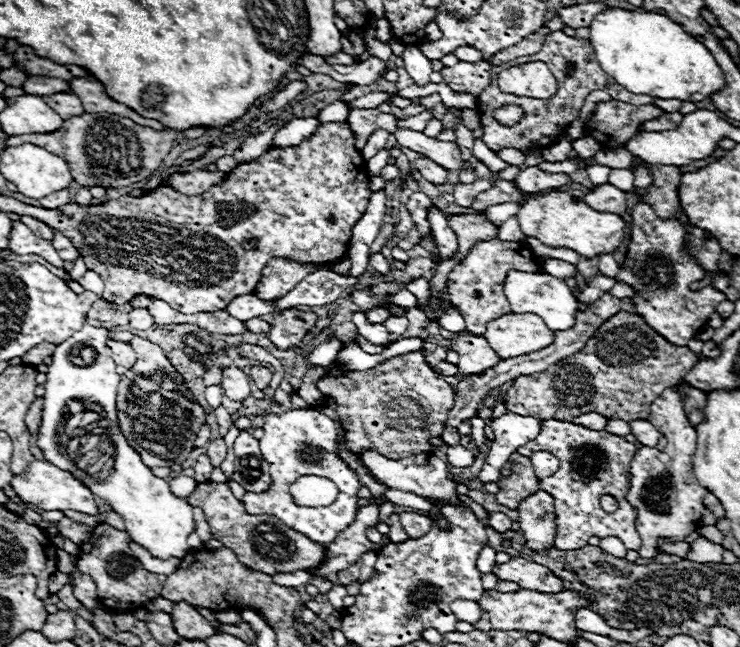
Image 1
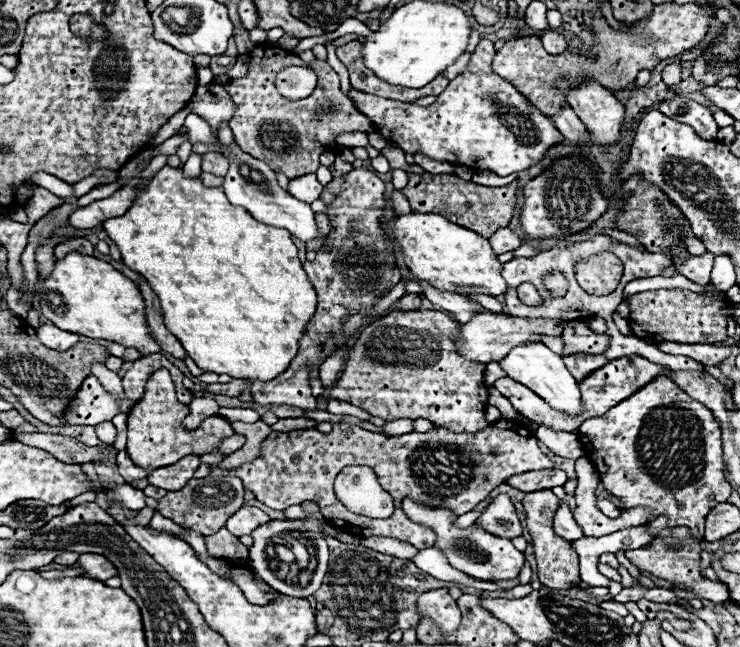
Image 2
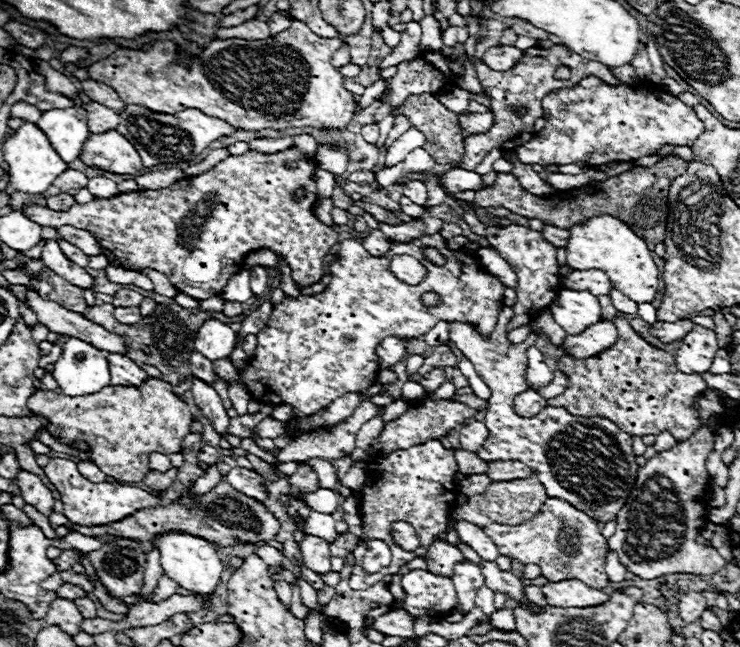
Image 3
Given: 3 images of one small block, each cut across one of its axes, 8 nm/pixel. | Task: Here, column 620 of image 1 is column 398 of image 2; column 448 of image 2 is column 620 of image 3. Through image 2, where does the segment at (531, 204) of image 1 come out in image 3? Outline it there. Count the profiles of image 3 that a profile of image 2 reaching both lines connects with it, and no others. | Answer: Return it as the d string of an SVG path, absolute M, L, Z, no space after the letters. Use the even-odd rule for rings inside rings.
M596 216L584 224L570 228L572 238L568 240L568 266L574 270L602 270L612 280L612 286L626 294L636 304L654 302L658 286L658 266L654 264L652 252L646 242L636 236L624 222L618 222L614 216Z

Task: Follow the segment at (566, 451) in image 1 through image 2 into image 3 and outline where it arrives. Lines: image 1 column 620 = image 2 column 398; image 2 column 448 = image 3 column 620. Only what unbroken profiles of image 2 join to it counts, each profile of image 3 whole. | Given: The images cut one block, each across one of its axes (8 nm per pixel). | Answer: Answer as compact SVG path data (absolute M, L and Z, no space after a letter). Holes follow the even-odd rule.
M504 306L492 340L484 340L468 324L450 322L450 340L474 364L480 378L492 390L492 396L488 398L488 410L482 420L488 426L490 438L482 444L484 452L476 454L484 462L516 458L538 472L538 480L550 498L562 498L600 522L614 520L620 508L626 504L626 498L630 496L638 476L632 438L606 418L572 416L566 408L560 408L560 418L544 420L526 420L514 414L512 394L526 390L526 348L538 340L538 332L530 332L524 342L512 344L506 336L506 326L512 316L512 310Z

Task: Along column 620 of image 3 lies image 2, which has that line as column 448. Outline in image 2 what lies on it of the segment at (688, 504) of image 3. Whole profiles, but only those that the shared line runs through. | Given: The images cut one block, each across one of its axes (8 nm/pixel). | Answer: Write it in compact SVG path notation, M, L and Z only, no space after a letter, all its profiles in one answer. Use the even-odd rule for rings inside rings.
M404 498L402 508L412 522L418 522L418 524L436 532L434 548L438 548L446 554L452 568L456 568L468 576L474 576L478 580L510 580L510 578L516 578L520 568L524 566L524 554L518 552L508 538L494 536L494 534L490 534L482 528L476 528L476 526L458 528L458 526L454 526L458 514L454 514L448 508L422 506L422 504L414 502L412 498Z

